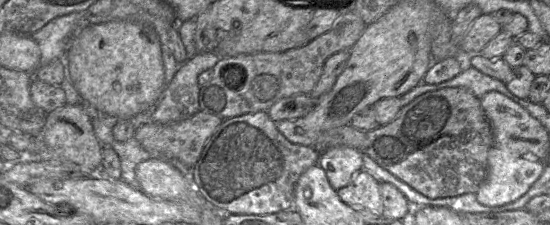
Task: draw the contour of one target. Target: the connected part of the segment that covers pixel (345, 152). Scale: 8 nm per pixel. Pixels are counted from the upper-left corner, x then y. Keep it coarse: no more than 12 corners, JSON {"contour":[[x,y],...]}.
{"contour":[[348,146],[326,150],[318,163],[337,191],[364,169],[363,154]]}

